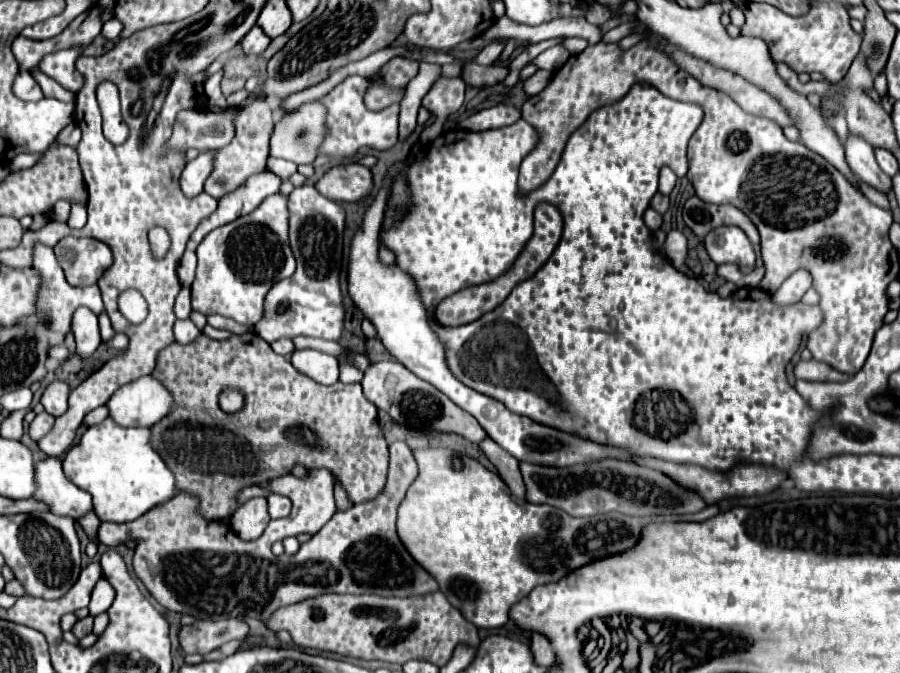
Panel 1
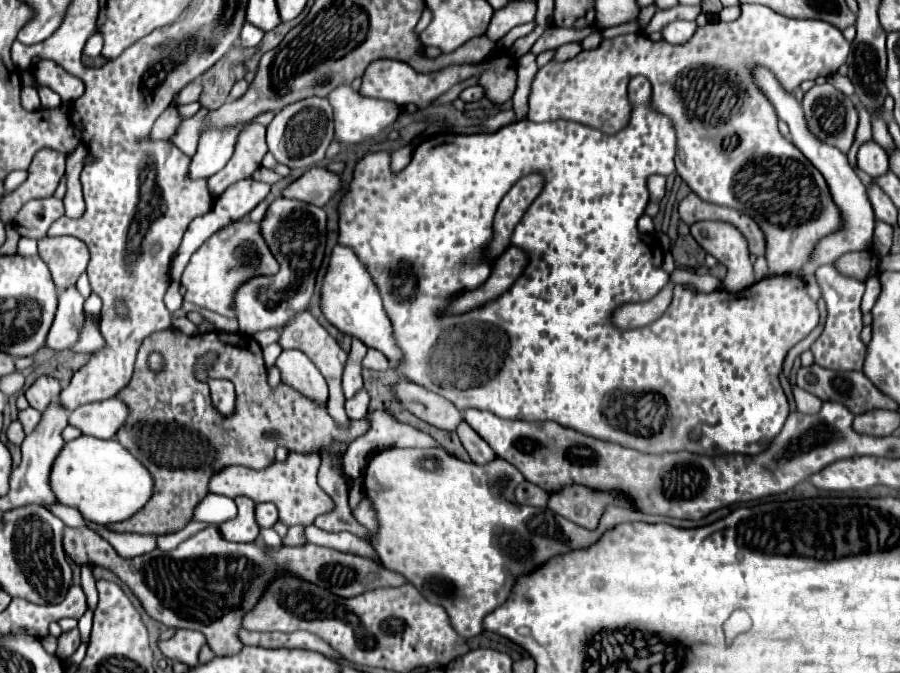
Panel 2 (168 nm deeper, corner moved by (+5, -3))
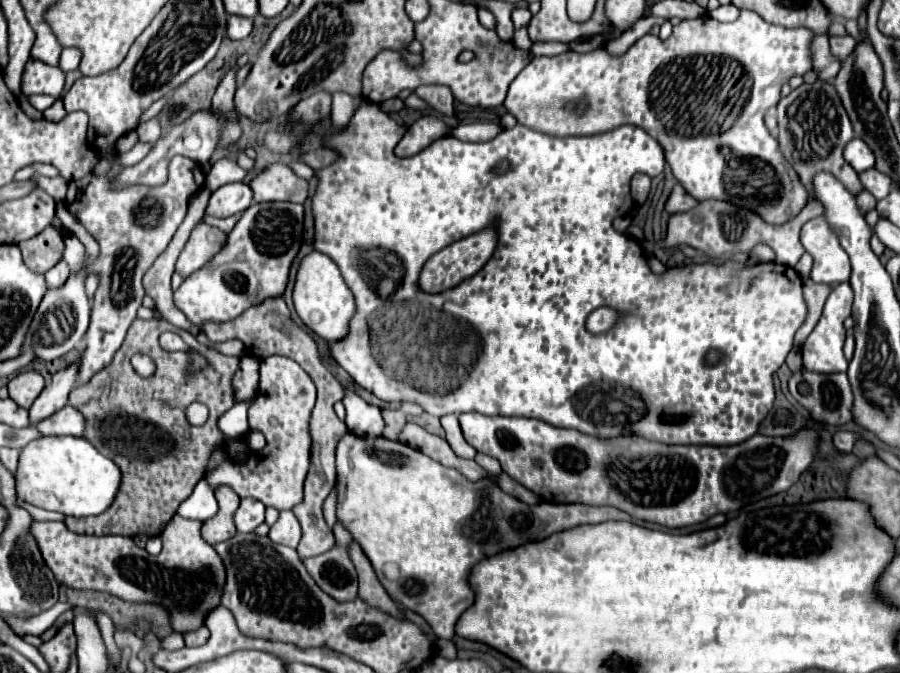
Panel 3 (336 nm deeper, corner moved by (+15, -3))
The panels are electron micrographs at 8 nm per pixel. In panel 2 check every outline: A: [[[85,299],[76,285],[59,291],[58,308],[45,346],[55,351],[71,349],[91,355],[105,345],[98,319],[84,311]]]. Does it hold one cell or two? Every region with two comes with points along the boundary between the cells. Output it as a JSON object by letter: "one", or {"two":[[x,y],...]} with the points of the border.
{"A":{"two":[[85,312],[79,325],[77,339],[70,346],[71,348]]}}

